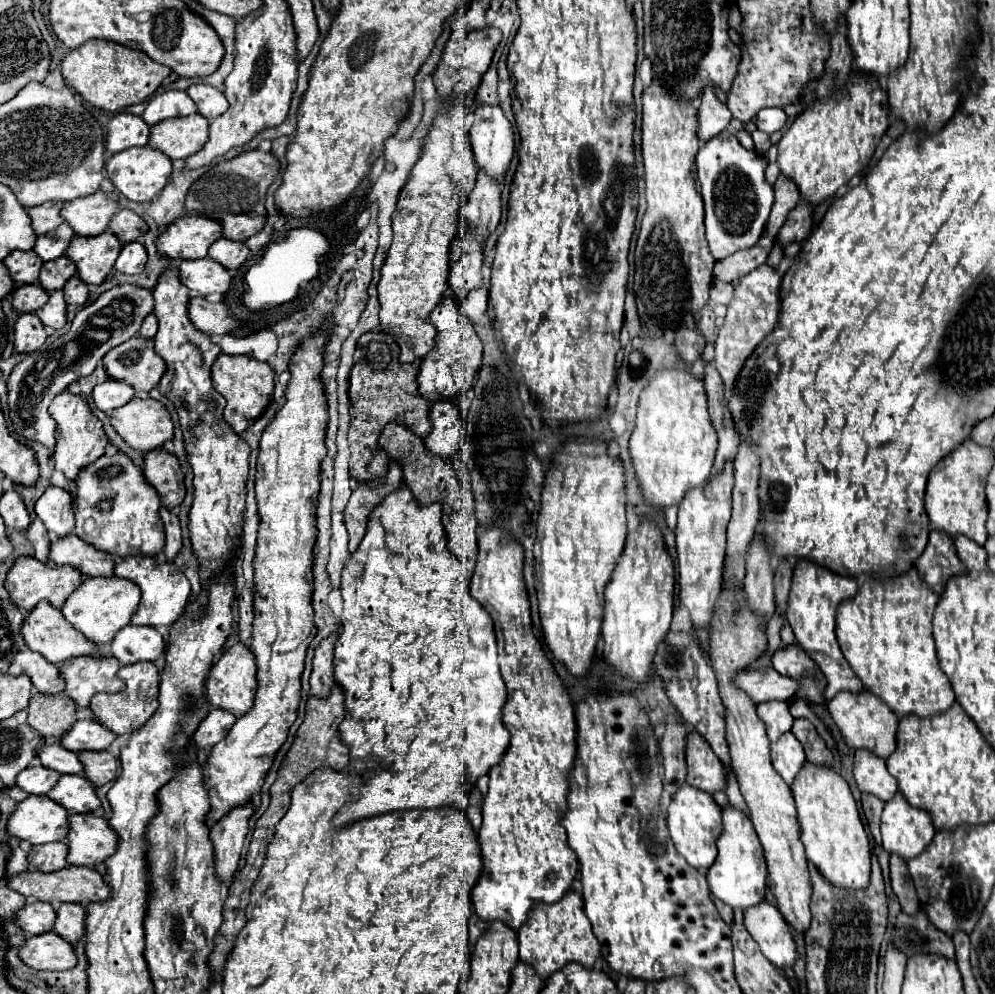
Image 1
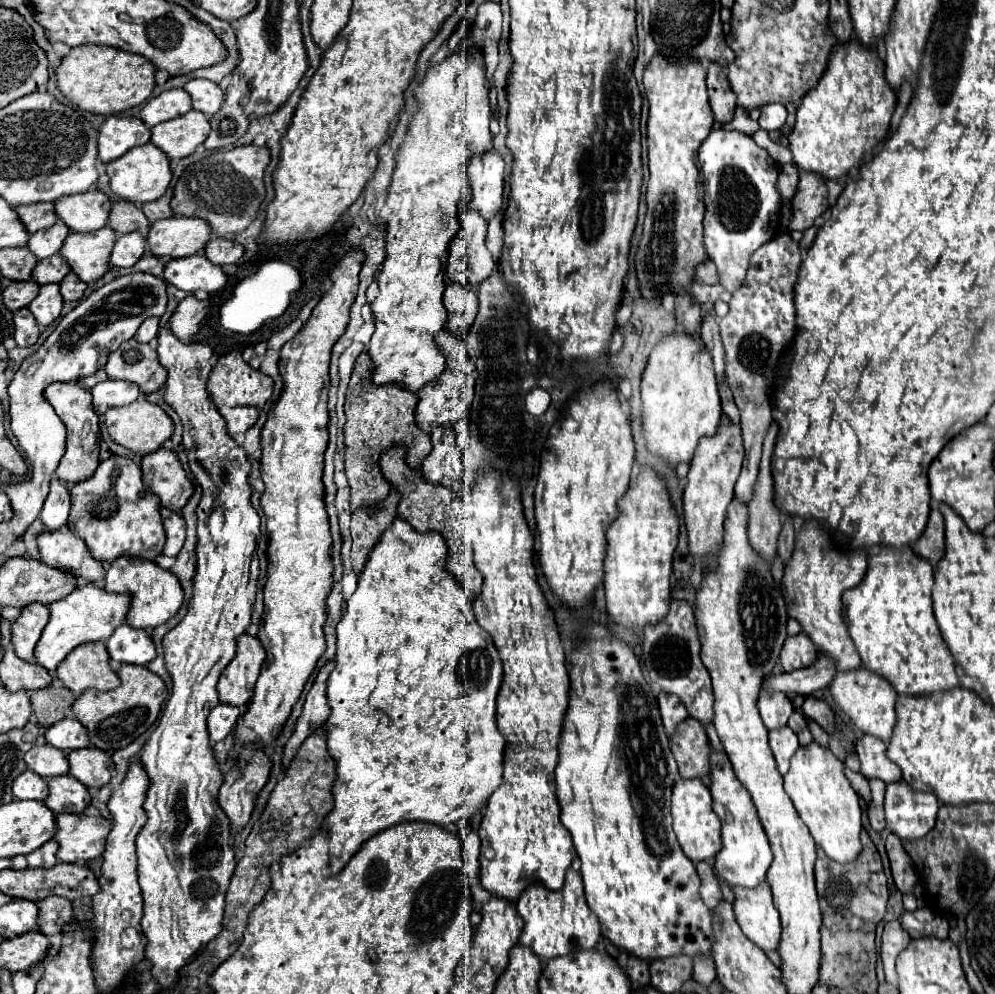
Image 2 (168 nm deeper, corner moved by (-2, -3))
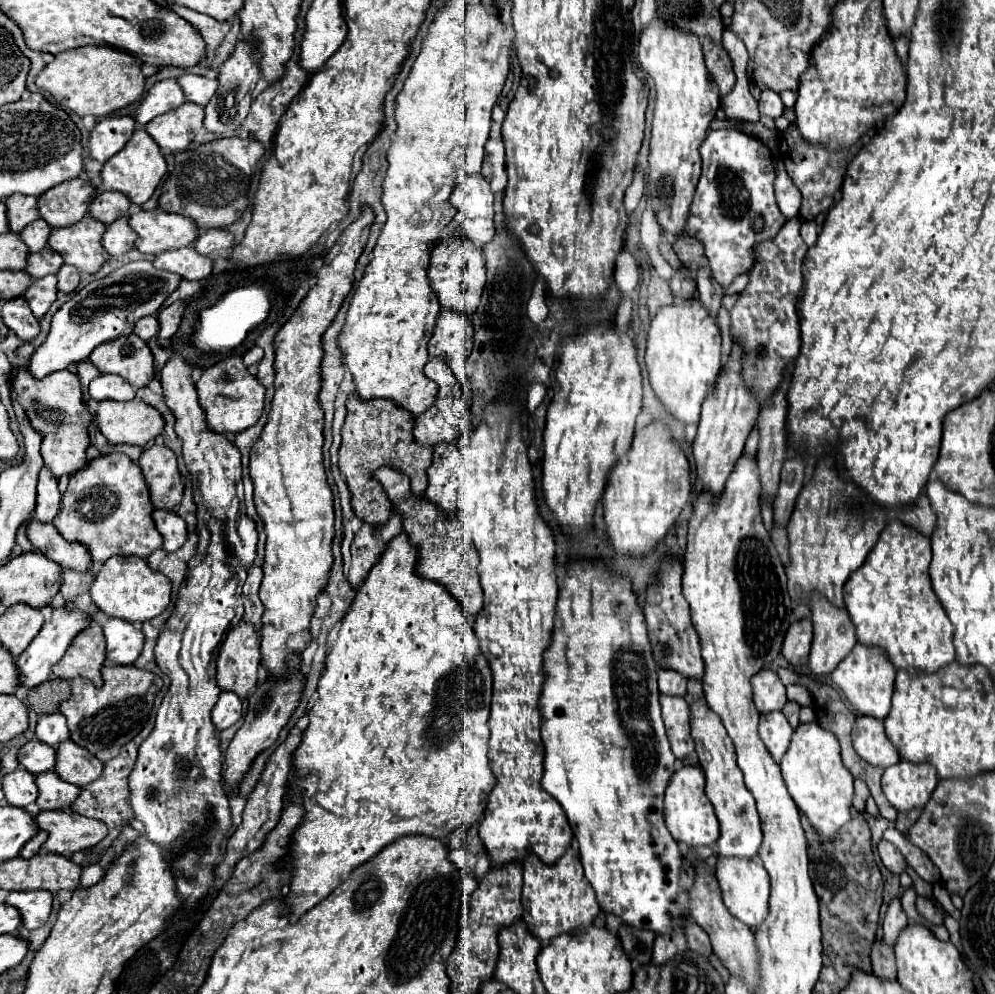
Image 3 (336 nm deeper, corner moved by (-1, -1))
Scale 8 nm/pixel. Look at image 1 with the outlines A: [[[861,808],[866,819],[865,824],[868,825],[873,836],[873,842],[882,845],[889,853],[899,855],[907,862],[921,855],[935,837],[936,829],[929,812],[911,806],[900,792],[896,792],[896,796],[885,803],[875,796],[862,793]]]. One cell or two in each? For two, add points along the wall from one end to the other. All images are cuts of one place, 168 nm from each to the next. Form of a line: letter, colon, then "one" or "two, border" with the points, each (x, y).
A: two, border (884, 803), (879, 820), (879, 833), (882, 844)

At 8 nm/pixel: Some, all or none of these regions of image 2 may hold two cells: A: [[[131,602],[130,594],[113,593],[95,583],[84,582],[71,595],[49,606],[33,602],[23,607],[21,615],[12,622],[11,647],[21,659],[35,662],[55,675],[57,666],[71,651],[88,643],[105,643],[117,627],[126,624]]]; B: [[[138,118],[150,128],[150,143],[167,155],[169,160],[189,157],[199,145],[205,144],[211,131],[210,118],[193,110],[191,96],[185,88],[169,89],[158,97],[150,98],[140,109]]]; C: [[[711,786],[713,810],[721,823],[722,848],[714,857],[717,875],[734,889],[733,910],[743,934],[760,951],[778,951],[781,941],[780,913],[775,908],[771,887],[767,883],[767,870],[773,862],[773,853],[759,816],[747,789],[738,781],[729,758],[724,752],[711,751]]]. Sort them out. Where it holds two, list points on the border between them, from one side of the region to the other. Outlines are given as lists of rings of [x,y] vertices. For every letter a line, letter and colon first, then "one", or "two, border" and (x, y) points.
A: two, border (48, 606), (48, 621), (36, 642), (33, 652), (34, 661)
B: two, border (192, 110), (180, 116), (159, 122), (150, 128)
C: two, border (765, 880), (749, 889), (745, 887), (734, 889)

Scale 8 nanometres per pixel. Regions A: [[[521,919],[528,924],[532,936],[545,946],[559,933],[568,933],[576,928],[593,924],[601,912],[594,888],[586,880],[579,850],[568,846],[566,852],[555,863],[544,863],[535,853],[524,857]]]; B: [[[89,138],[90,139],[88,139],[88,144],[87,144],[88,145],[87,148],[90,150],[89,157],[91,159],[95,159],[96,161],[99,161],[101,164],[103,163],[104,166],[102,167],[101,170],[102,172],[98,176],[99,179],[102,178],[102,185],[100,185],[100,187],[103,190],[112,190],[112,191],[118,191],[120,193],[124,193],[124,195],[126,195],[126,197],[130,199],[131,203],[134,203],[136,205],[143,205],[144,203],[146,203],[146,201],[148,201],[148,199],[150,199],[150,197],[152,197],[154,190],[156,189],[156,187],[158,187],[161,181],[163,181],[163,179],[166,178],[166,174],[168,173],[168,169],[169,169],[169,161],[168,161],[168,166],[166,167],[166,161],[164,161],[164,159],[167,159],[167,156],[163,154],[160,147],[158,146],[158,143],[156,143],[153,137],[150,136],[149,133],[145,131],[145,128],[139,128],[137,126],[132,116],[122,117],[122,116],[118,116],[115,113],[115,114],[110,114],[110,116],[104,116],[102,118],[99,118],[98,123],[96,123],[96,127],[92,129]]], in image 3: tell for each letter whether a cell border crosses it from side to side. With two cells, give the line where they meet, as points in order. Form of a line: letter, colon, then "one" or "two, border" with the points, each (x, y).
A: one
B: two, border (137, 126), (123, 147), (103, 164)

